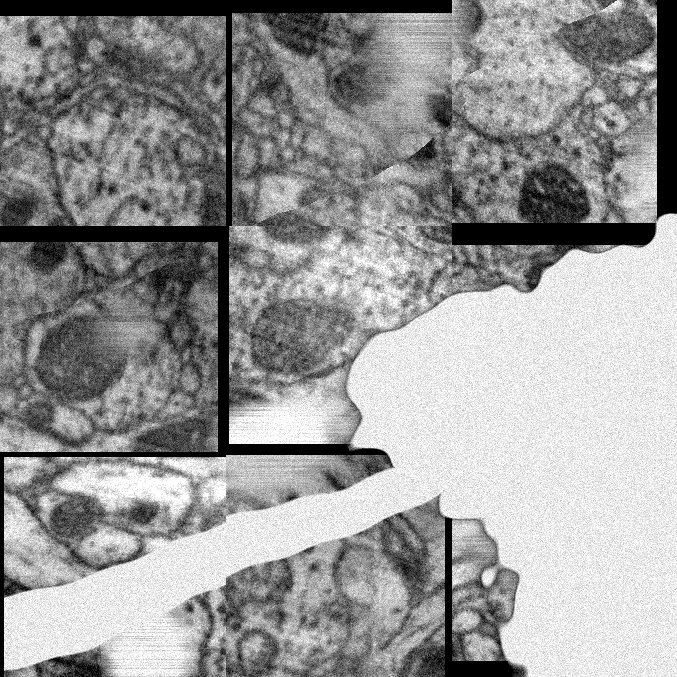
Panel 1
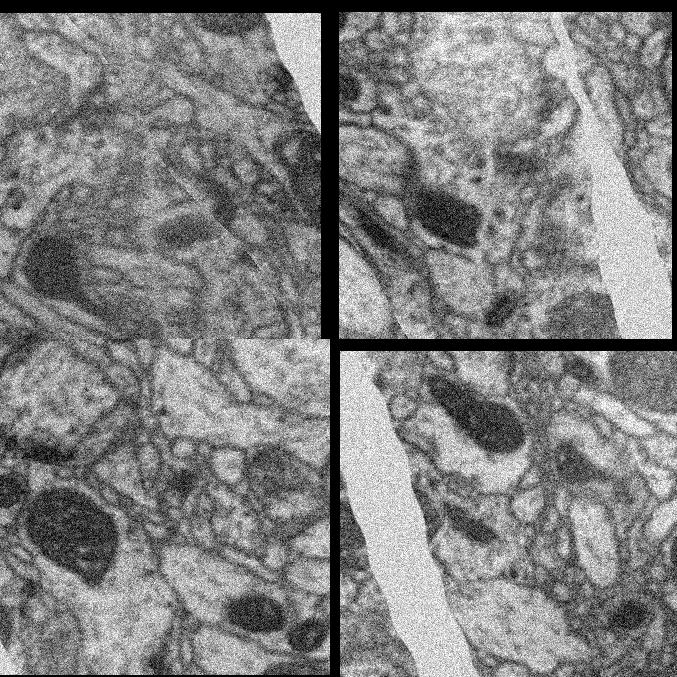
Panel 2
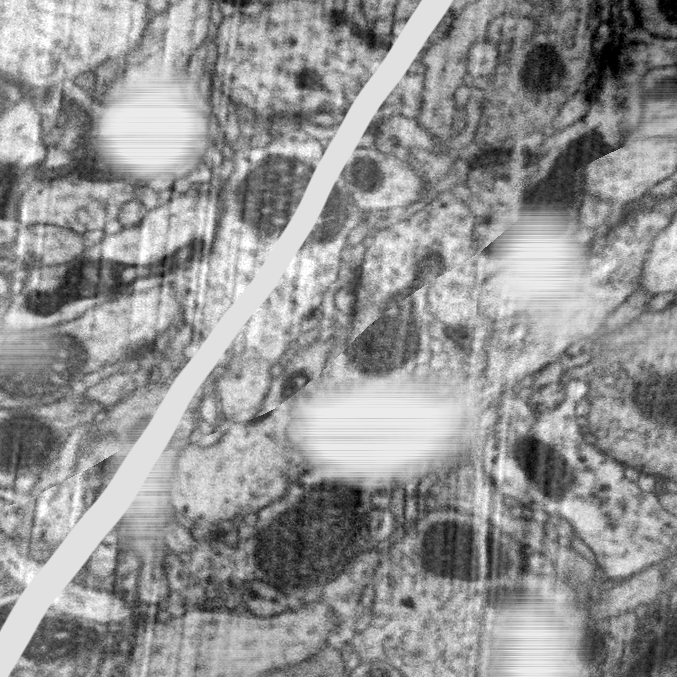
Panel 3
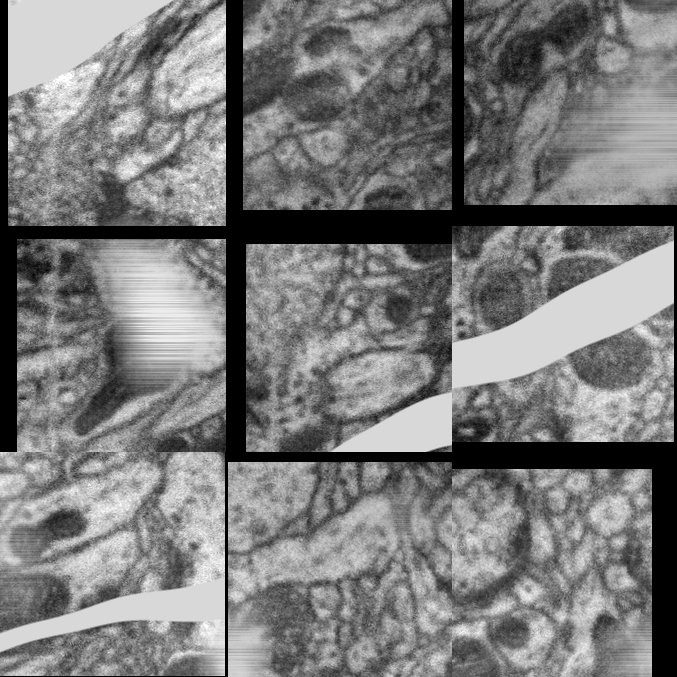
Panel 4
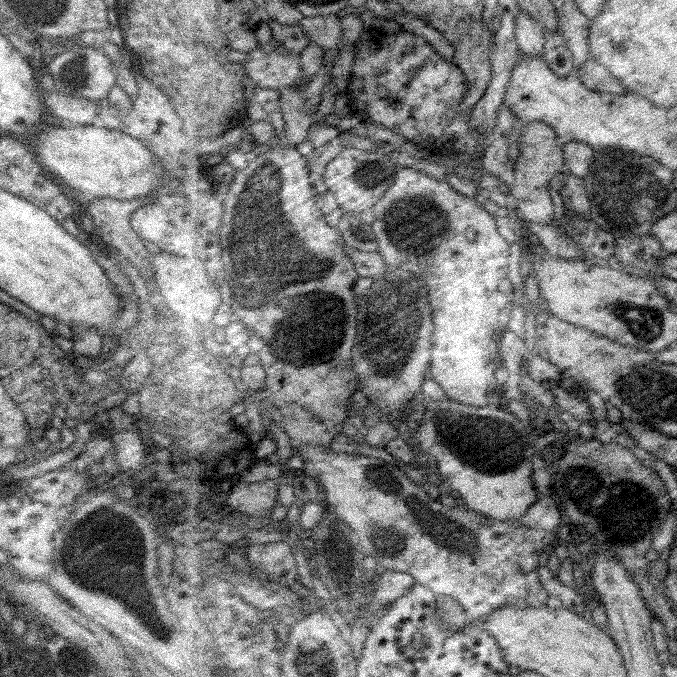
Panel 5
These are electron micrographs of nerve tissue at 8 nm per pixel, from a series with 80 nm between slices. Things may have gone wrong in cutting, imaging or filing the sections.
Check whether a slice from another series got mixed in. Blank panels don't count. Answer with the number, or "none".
1

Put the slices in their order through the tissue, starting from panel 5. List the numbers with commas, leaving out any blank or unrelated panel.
5, 4, 2, 3

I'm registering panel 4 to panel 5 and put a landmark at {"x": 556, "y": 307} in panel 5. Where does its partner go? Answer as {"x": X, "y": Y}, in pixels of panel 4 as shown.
{"x": 116, "y": 523}

